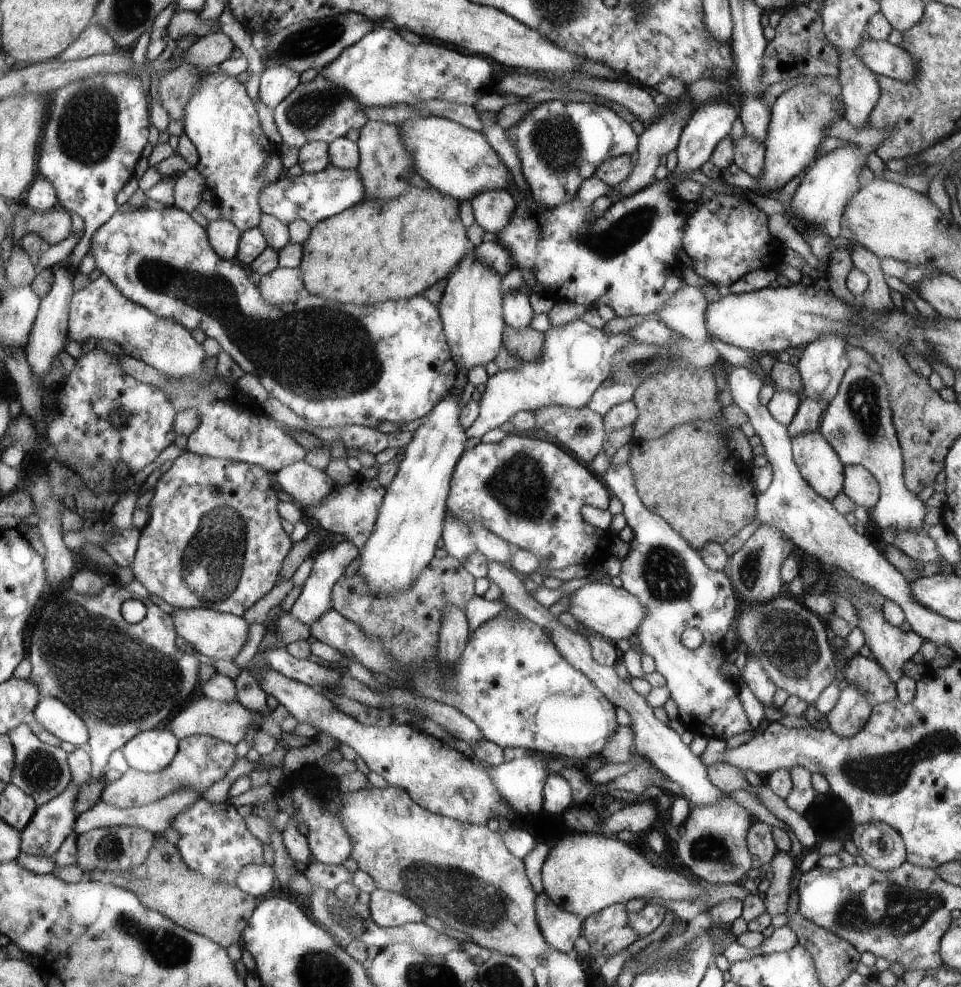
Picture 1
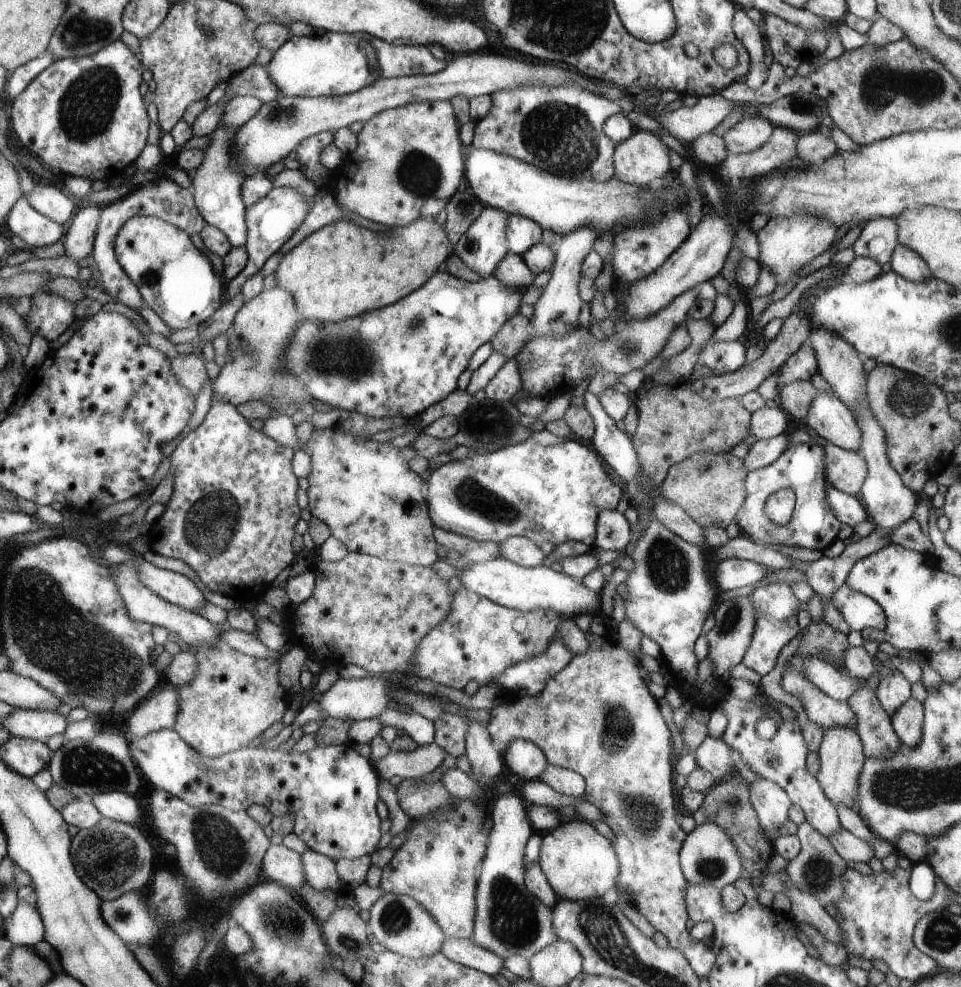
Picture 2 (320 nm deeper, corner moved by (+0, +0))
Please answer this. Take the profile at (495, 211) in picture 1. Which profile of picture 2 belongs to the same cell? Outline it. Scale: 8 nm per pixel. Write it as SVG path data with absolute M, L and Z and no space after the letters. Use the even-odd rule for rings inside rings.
M509 214L509 252L520 256L520 254L524 254L526 250L530 250L532 246L541 243L543 229L544 228L540 227L536 222L533 222L532 219Z

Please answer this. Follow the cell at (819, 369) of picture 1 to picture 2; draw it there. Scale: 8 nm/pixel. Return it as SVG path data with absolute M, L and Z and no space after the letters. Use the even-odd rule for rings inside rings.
M818 390L804 420L808 428L835 446L860 451L860 428L850 409L836 396Z

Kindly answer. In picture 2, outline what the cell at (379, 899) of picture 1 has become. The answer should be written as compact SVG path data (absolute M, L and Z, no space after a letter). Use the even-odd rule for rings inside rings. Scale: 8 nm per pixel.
M385 893L368 911L369 931L374 935L372 942L377 948L388 946L401 956L418 959L440 953L445 945L445 932L440 924L412 895Z

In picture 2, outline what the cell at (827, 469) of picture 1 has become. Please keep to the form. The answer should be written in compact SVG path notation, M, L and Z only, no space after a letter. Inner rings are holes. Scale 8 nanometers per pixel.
M828 484L826 486L826 500L841 524L847 524L852 529L857 529L862 523L870 520L857 496L845 494Z

